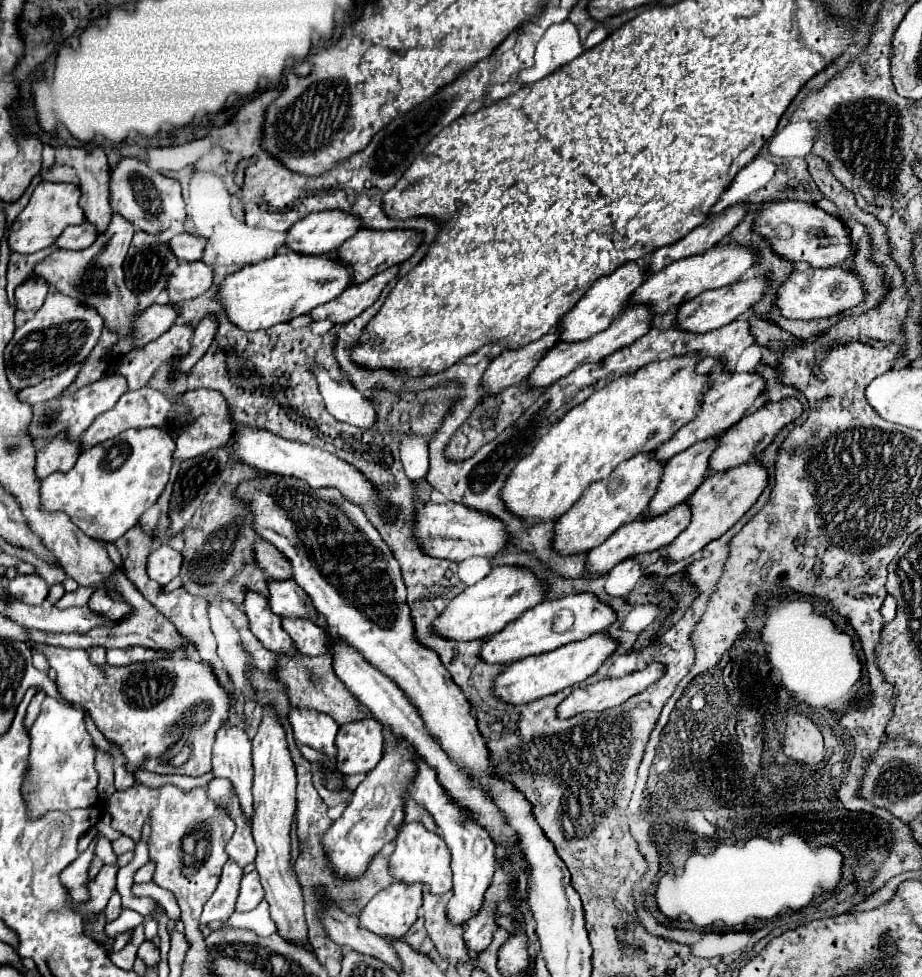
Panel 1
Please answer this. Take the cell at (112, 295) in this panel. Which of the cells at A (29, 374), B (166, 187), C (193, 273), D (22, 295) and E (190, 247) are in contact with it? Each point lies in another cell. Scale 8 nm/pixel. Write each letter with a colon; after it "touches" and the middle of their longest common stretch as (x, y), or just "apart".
A: touches (83, 304)
B: touches (126, 219)
C: apart
D: touches (41, 280)
E: apart

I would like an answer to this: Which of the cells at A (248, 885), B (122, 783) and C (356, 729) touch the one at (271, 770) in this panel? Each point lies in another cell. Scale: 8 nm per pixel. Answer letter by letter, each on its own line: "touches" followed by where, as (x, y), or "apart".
A: touches (260, 883)
B: apart
C: apart

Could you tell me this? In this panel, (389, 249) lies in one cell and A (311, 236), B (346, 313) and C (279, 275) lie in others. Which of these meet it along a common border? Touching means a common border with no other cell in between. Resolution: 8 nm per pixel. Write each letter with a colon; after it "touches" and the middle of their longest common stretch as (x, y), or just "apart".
A: touches (345, 240)
B: touches (375, 274)
C: touches (345, 265)

